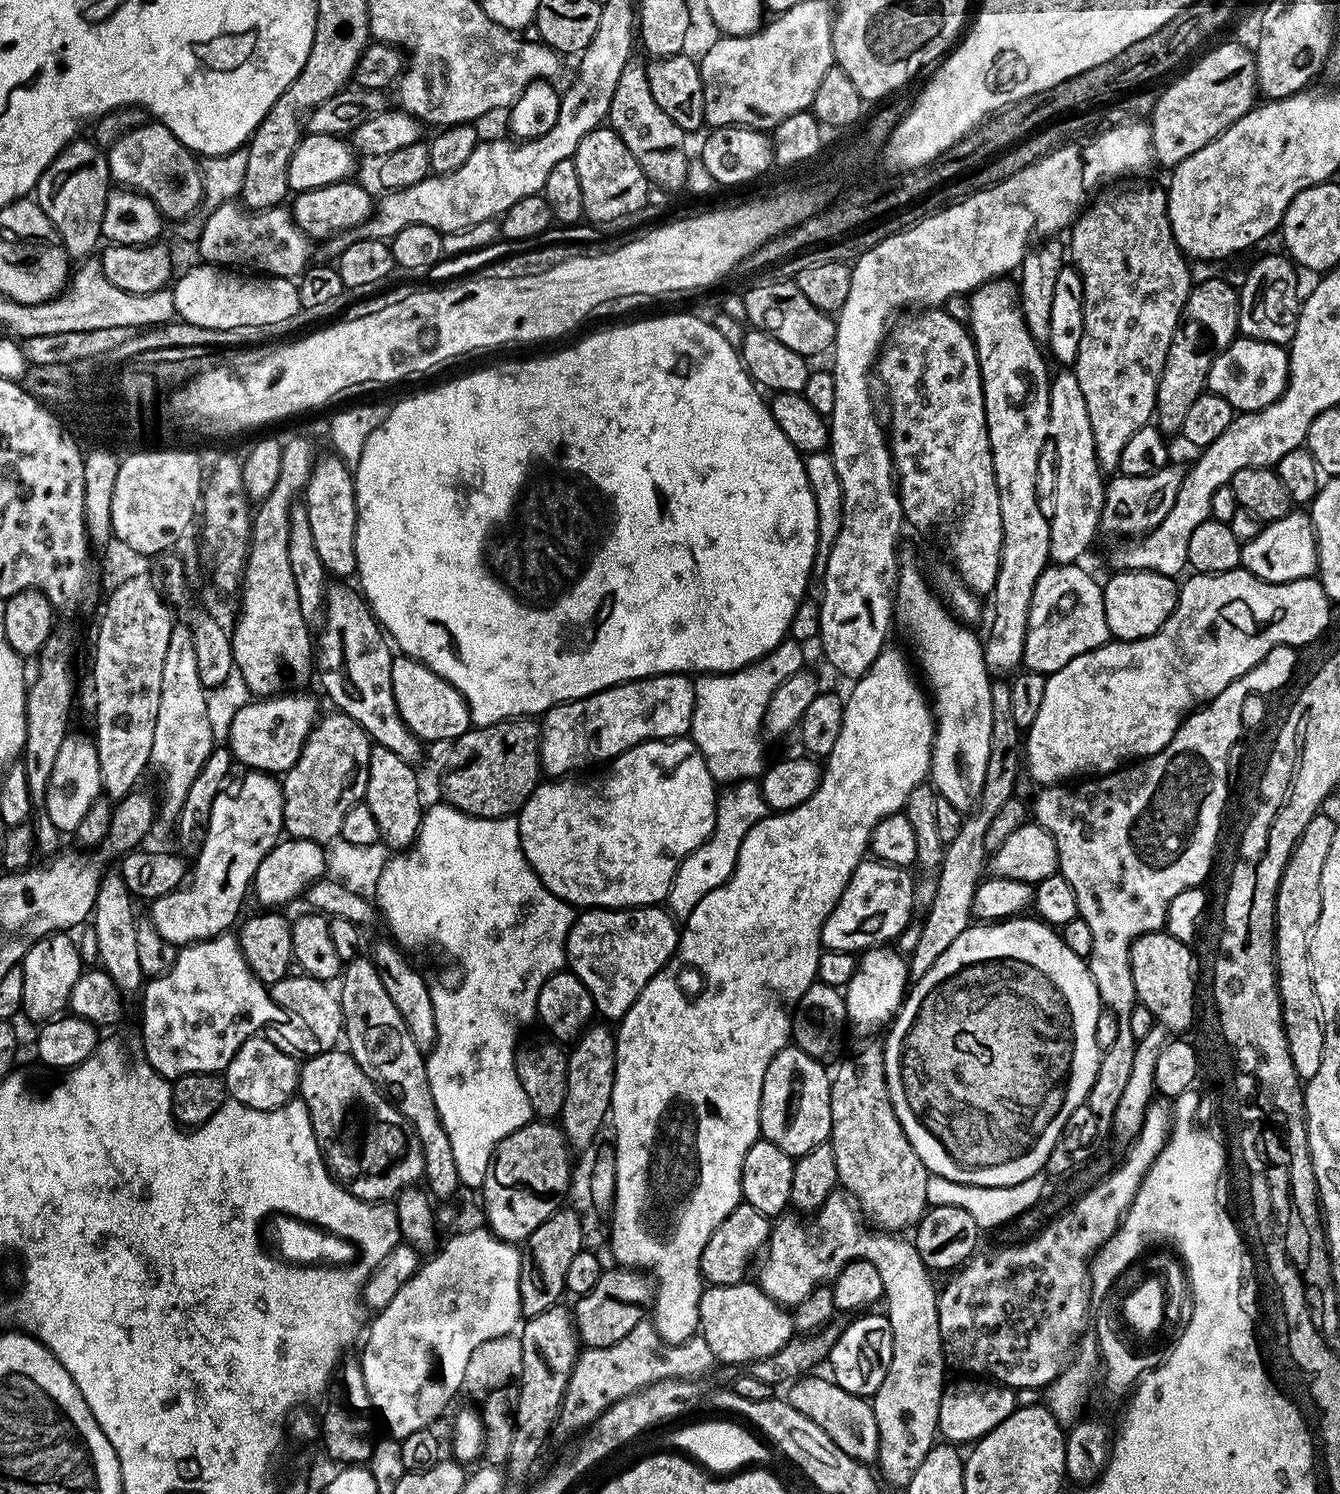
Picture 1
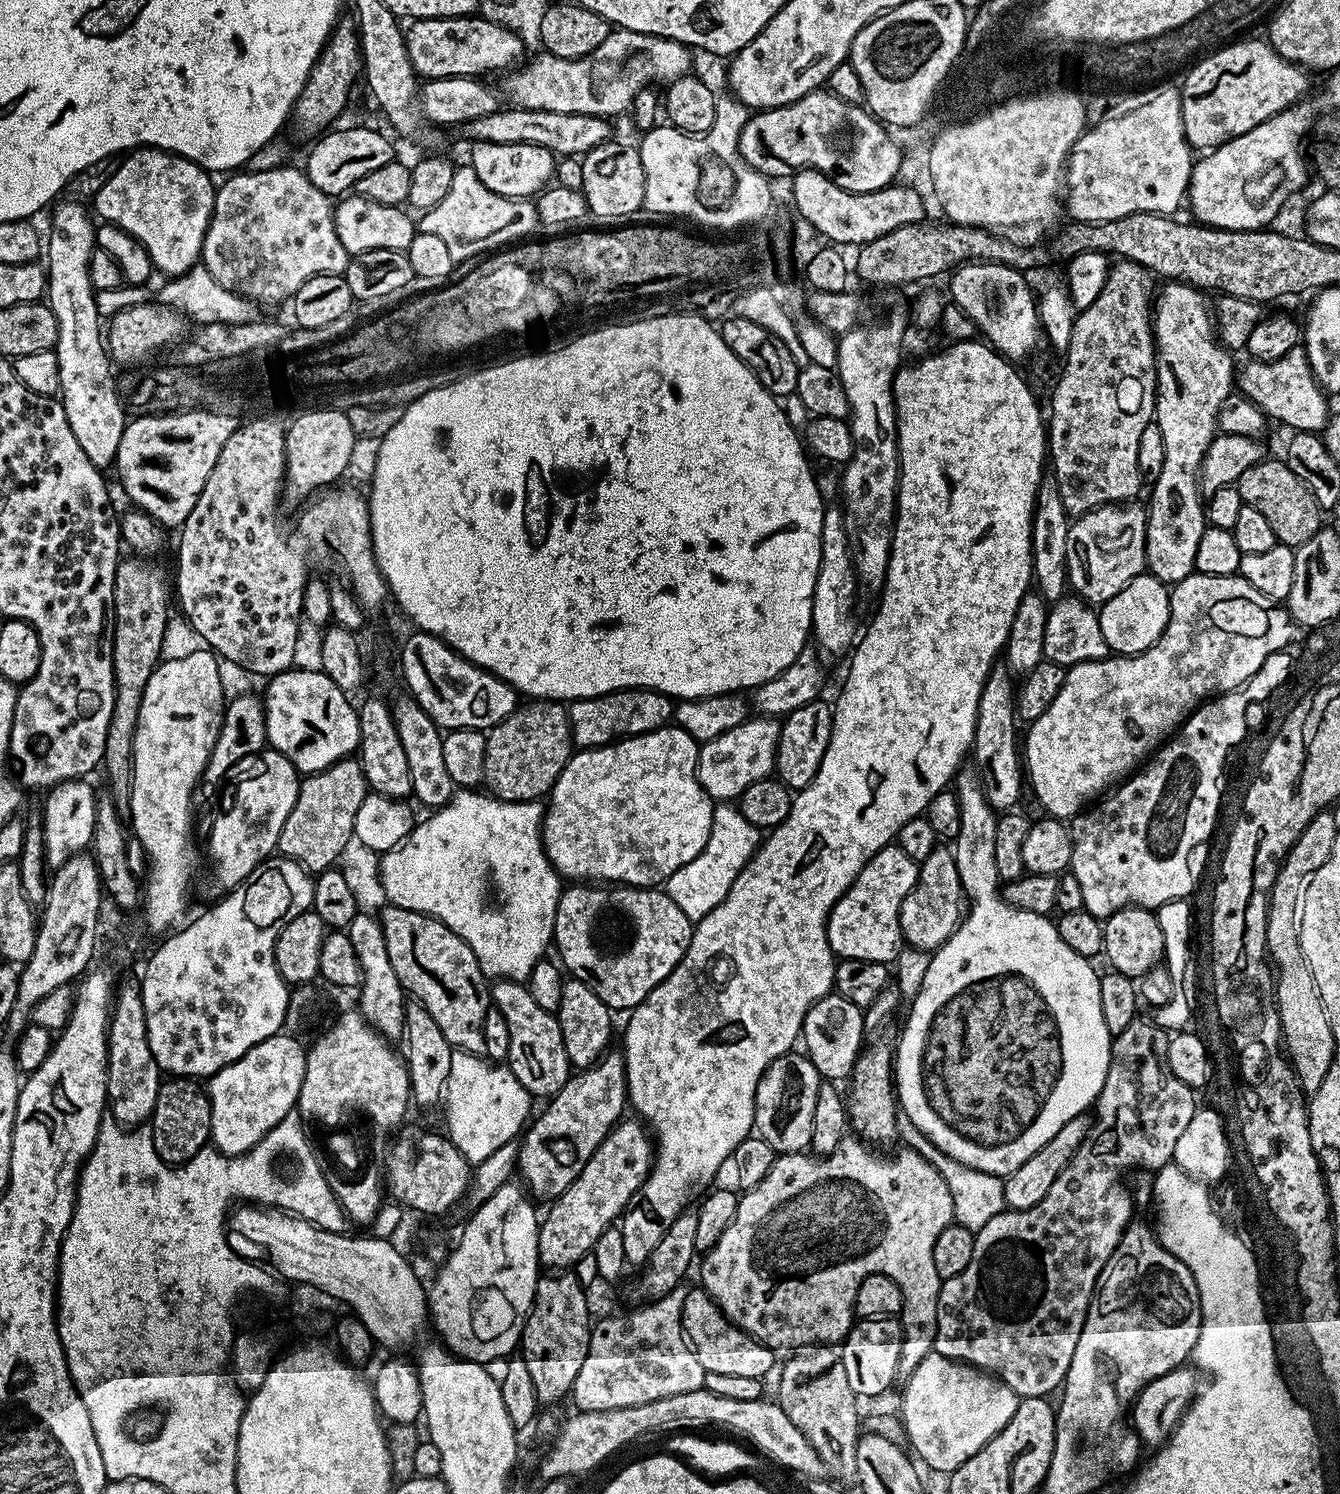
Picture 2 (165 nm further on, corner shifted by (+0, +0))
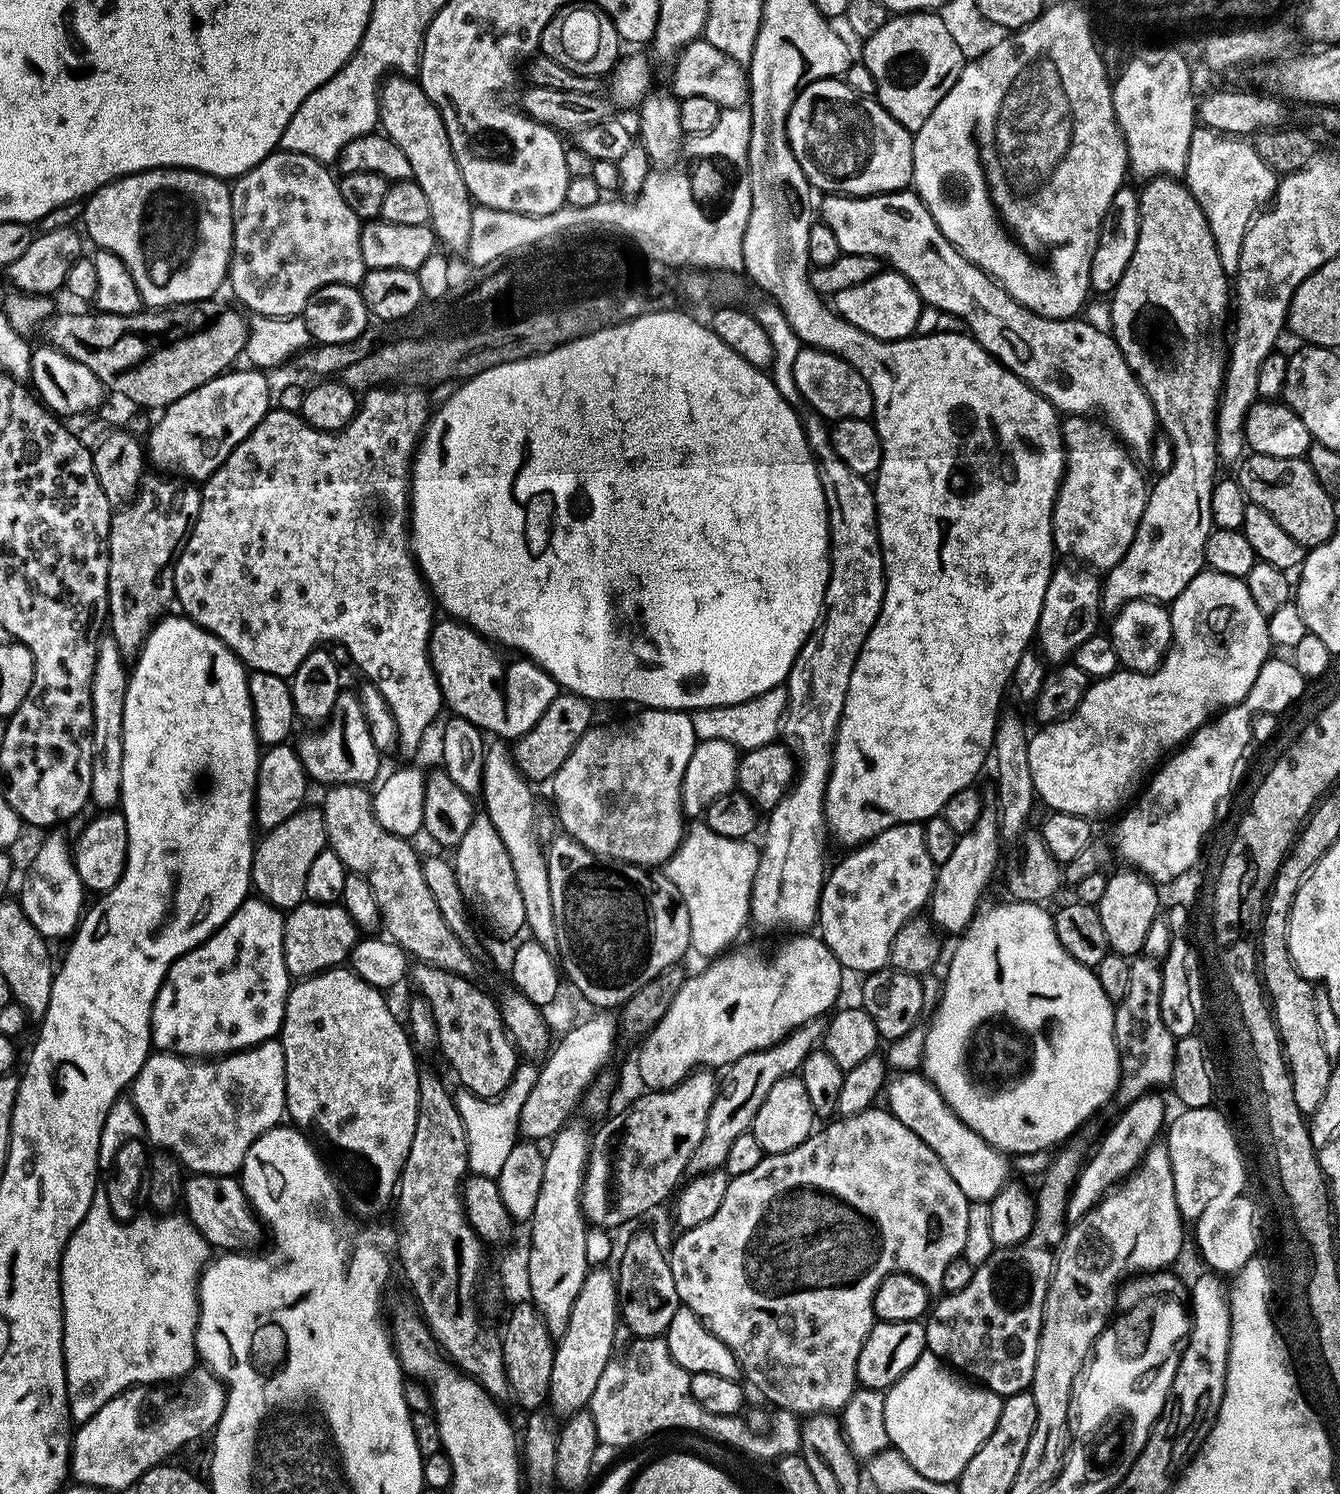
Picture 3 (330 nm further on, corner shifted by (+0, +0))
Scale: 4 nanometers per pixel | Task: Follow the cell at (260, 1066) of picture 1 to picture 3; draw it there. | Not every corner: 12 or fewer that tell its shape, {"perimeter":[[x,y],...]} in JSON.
{"perimeter":[[279,1039],[153,1051],[130,1085],[189,1173],[239,1173],[285,1119]]}

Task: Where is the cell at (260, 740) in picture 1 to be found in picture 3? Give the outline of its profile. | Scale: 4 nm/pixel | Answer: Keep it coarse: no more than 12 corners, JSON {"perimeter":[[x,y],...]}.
{"perimeter":[[359,695],[298,743],[304,771],[324,786],[368,786],[382,754]]}

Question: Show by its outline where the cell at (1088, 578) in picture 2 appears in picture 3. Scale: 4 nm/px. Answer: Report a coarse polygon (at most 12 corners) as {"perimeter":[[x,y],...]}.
{"perimeter":[[1057,567],[1035,637],[1052,666],[1098,632],[1102,586]]}

